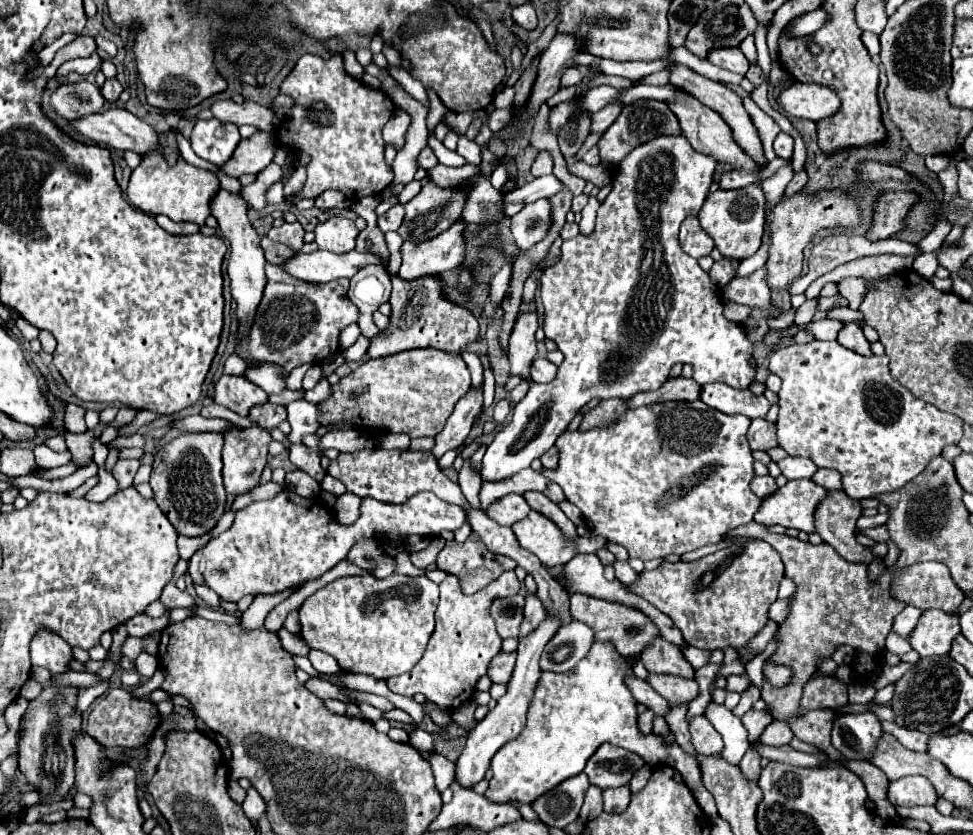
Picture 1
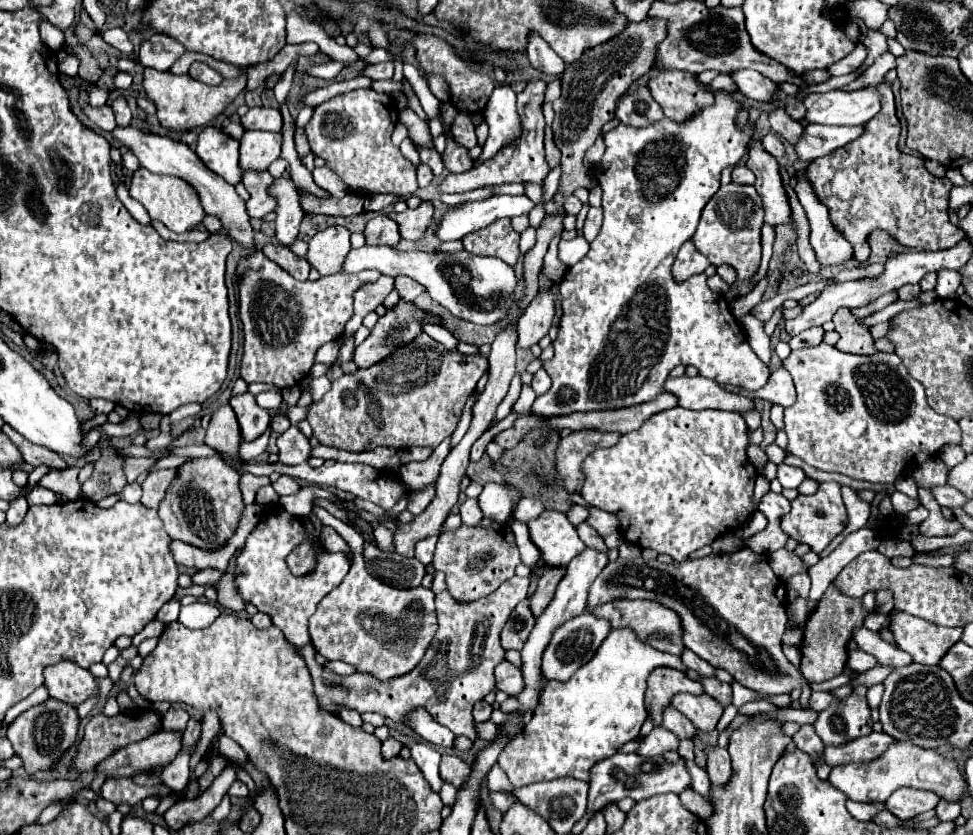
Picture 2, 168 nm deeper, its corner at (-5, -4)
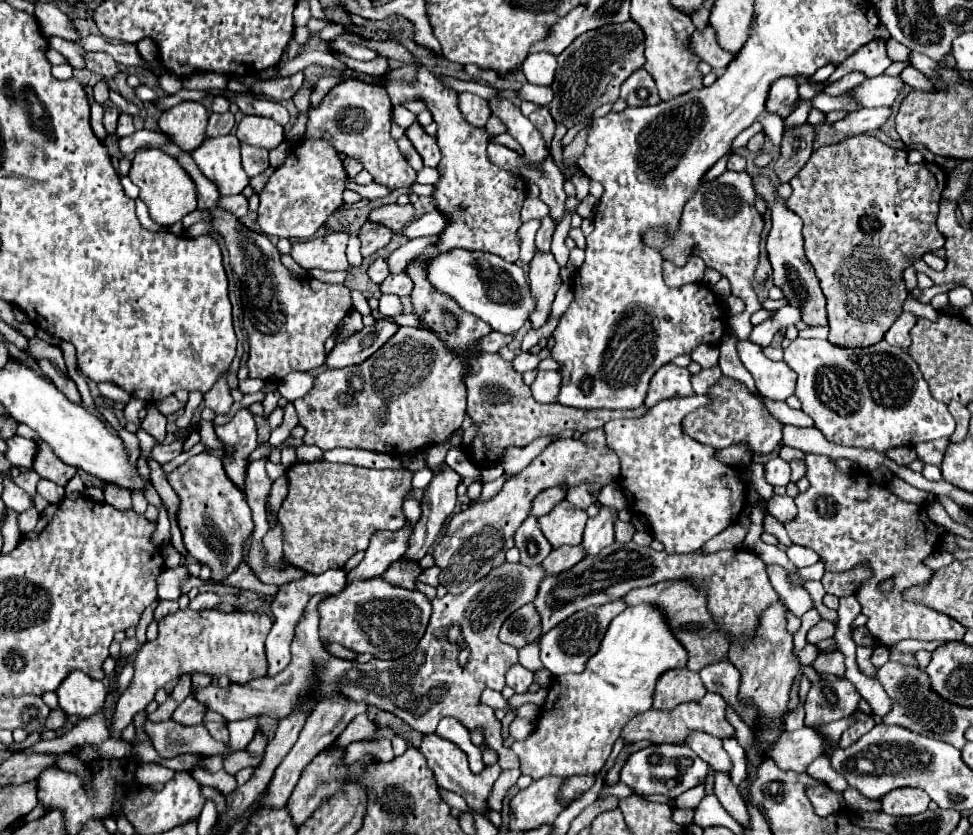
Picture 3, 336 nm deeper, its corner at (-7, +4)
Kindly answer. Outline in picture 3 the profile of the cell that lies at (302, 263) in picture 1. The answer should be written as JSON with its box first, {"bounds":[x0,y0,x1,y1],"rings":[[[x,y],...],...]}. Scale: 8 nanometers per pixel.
{"bounds":[428,249,536,333],"rings":[[[454,249],[438,255],[428,263],[428,281],[442,293],[456,299],[456,303],[474,313],[482,321],[488,321],[494,331],[516,333],[528,321],[530,313],[536,309],[532,299],[526,273],[516,263],[508,263],[492,253]]]}

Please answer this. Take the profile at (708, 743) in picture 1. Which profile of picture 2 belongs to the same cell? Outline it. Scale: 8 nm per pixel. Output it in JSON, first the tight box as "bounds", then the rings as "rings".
{"bounds":[706,745,732,785],"rings":[[[710,745],[706,747],[706,771],[710,775],[710,783],[714,785],[724,785],[730,781],[732,775],[732,765],[730,765],[730,753],[726,747]]]}

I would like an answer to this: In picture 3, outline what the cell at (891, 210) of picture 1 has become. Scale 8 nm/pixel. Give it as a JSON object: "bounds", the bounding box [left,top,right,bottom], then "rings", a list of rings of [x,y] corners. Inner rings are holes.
{"bounds":[786,135,946,347],"rings":[[[856,135],[852,139],[840,141],[836,145],[828,145],[828,147],[820,147],[818,151],[812,153],[812,157],[808,159],[808,163],[800,169],[800,173],[790,181],[792,185],[792,195],[786,199],[786,207],[796,213],[802,221],[802,235],[804,235],[804,251],[808,261],[812,263],[816,277],[820,279],[820,289],[826,297],[826,309],[828,309],[828,321],[830,321],[830,333],[828,333],[828,341],[840,347],[870,347],[878,341],[884,339],[884,333],[892,327],[894,319],[902,313],[902,303],[908,297],[908,289],[904,285],[904,269],[910,267],[910,259],[920,259],[924,253],[928,251],[938,251],[944,247],[944,237],[942,233],[936,229],[936,217],[938,217],[938,201],[942,199],[942,189],[946,187],[946,173],[944,169],[936,167],[934,163],[930,165],[908,165],[906,163],[906,151],[902,149],[892,149],[884,143],[880,143],[876,137],[870,135]],[[864,219],[872,219],[872,231],[864,231],[862,223]]]}

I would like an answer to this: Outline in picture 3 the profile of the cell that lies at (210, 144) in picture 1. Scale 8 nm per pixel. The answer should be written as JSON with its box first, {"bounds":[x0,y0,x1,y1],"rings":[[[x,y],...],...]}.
{"bounds":[192,133,248,195],"rings":[[[232,133],[206,139],[192,151],[192,159],[204,177],[218,187],[220,195],[238,195],[248,185],[248,175],[240,163],[240,141]]]}

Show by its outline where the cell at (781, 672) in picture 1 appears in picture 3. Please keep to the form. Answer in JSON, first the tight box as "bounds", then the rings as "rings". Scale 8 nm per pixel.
{"bounds":[534,541,778,639],"rings":[[[614,541],[612,545],[604,547],[600,555],[592,555],[592,559],[582,559],[580,563],[558,575],[548,575],[540,583],[534,607],[542,619],[542,635],[580,609],[586,609],[590,605],[604,605],[608,601],[624,597],[636,587],[652,585],[664,579],[694,579],[700,587],[704,587],[708,591],[710,613],[714,615],[718,627],[728,631],[732,639],[736,639],[738,635],[750,637],[752,631],[758,627],[760,611],[778,601],[778,593],[768,581],[766,565],[744,549],[718,551],[712,555],[668,555],[666,551],[658,553],[650,547],[640,547],[634,541]]]}

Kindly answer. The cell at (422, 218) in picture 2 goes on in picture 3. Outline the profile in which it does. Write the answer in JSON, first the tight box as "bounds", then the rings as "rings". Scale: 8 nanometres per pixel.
{"bounds":[368,203,414,233],"rings":[[[398,203],[382,205],[378,209],[372,209],[368,215],[368,221],[380,223],[394,233],[400,233],[412,219],[414,219],[414,207],[410,203],[408,205],[398,205]]]}

